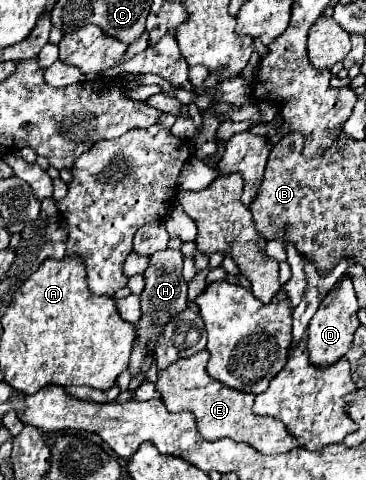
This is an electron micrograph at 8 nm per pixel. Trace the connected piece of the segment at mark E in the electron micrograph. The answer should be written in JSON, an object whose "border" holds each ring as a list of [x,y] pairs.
{"border":[[[203,349],[197,355],[189,359],[179,359],[177,363],[159,371],[159,379],[155,385],[169,411],[193,413],[197,421],[197,429],[205,439],[217,441],[229,437],[233,441],[249,443],[263,455],[287,453],[289,449],[295,449],[299,445],[299,441],[285,429],[285,425],[281,425],[281,421],[277,421],[275,417],[261,417],[253,413],[255,395],[233,391],[231,387],[211,379],[205,371],[207,361],[209,361],[209,353]]]}

